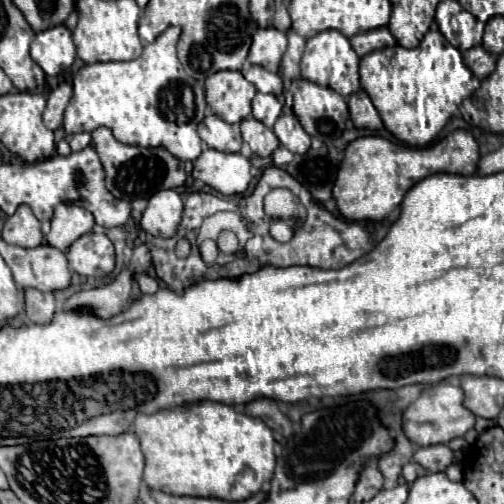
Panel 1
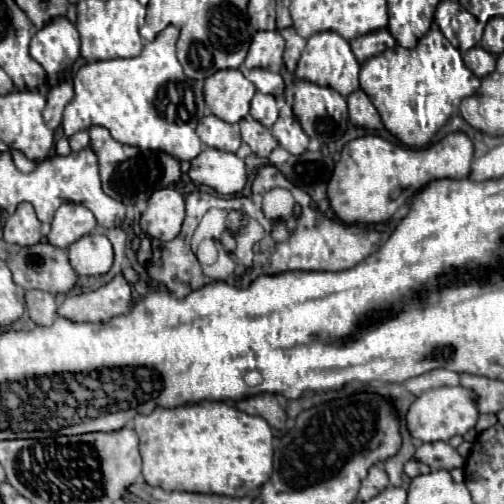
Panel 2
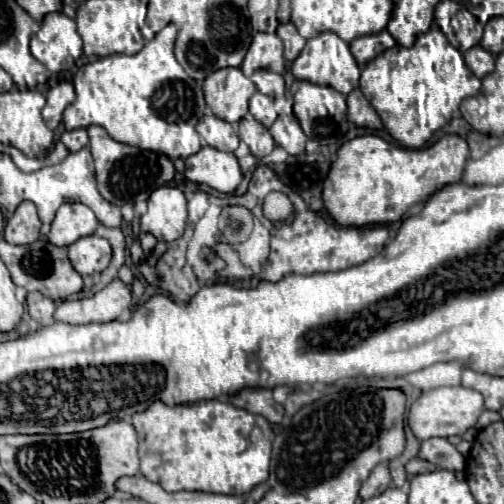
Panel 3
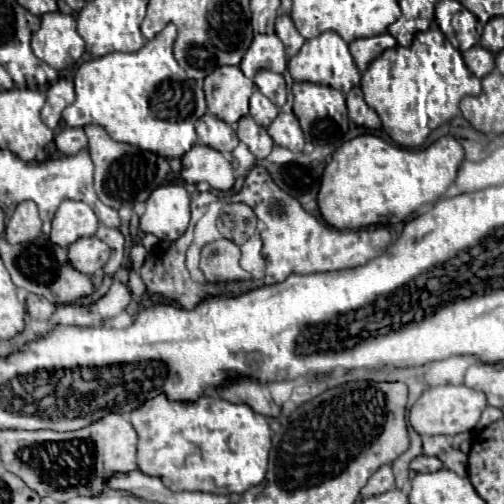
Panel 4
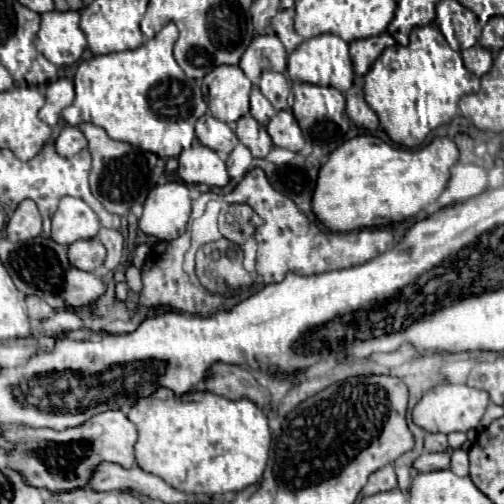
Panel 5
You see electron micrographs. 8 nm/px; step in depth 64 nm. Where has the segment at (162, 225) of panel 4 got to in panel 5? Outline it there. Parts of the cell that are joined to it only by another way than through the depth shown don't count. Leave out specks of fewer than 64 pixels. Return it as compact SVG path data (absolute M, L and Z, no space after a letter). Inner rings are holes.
M166 182L148 194L140 218L140 230L158 240L174 240L186 230L190 218L188 186L182 182Z

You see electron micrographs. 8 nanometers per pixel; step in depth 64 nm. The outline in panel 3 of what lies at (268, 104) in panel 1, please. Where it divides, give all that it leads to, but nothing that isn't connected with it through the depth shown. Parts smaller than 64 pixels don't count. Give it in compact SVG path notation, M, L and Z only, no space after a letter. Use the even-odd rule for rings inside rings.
M256 92L252 98L250 98L250 114L260 122L264 124L266 128L272 126L272 122L276 120L276 108L274 108L274 100L266 94L260 94Z

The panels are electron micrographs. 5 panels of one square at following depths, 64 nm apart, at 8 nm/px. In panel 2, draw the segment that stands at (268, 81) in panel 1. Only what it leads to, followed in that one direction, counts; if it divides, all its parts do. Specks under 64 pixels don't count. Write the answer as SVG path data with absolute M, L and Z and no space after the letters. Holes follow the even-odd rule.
M254 68L250 74L248 74L248 80L254 82L254 86L264 92L264 94L272 94L276 98L280 98L284 94L284 80L280 74L274 74L274 72L268 72L264 68Z

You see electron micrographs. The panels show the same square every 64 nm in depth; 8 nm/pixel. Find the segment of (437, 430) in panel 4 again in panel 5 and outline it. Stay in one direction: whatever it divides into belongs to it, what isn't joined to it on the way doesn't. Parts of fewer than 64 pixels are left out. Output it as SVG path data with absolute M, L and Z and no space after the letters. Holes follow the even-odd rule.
M440 384L440 386L432 388L416 404L416 408L412 412L412 418L426 432L442 432L442 434L468 432L468 430L480 426L480 420L484 416L484 410L486 410L488 402L490 402L490 396L484 390L466 386L466 384Z

